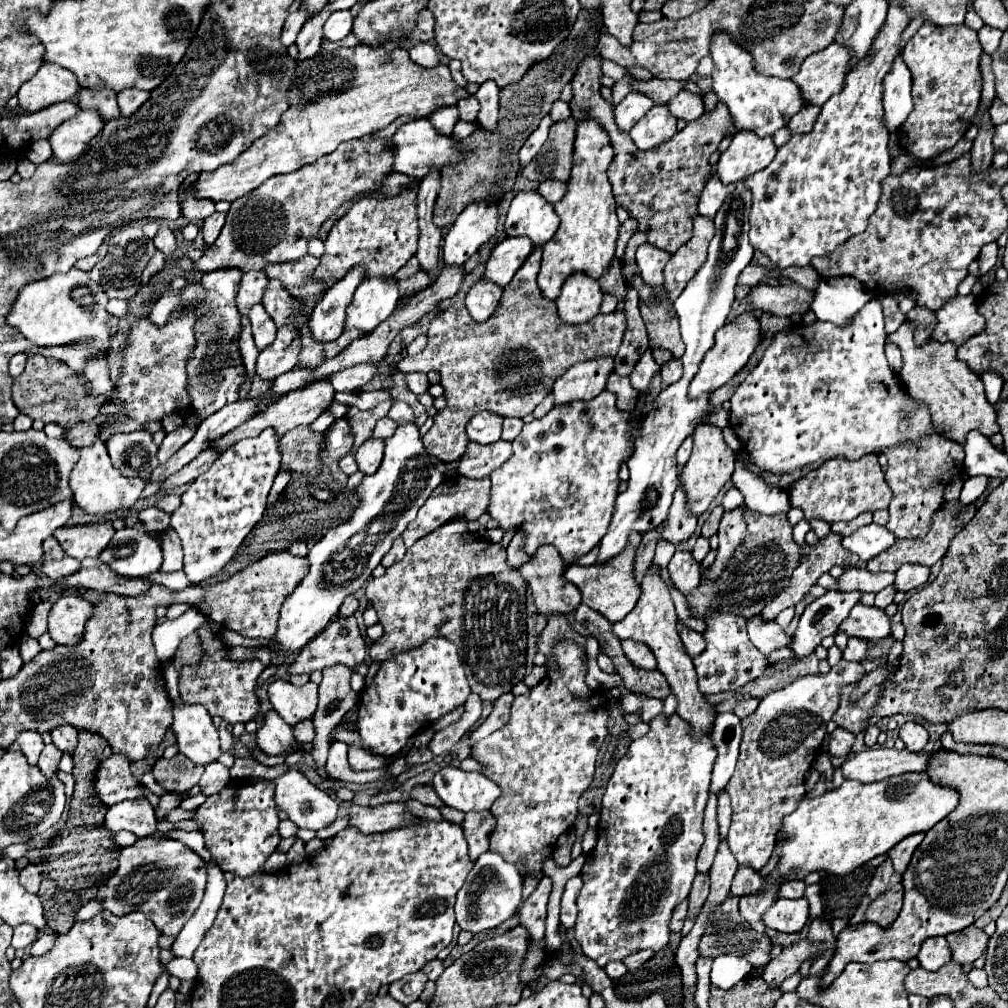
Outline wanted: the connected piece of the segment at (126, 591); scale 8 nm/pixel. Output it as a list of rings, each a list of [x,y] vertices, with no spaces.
[[[83,559],[81,571],[67,577],[61,585],[47,587],[45,591],[65,589],[65,587],[83,587],[83,589],[95,589],[95,591],[101,591],[101,593],[137,597],[137,595],[147,593],[151,585],[153,583],[147,577],[123,577],[123,575],[117,575],[115,571],[111,571],[99,559]]]

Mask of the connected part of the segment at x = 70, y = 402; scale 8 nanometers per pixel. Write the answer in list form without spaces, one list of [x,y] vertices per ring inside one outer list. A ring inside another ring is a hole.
[[[33,355],[27,359],[25,371],[13,379],[13,403],[15,407],[29,415],[31,419],[39,419],[43,423],[57,425],[73,425],[81,421],[91,421],[97,417],[99,407],[103,405],[101,397],[91,397],[87,389],[87,381],[79,377],[67,363]]]

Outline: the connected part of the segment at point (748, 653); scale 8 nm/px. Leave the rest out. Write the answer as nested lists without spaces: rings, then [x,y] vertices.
[[[713,611],[705,621],[707,621],[707,629],[705,629],[703,637],[707,641],[707,647],[701,655],[697,655],[693,659],[693,665],[699,675],[699,689],[705,695],[735,691],[735,689],[743,687],[745,683],[755,681],[757,677],[763,675],[763,671],[767,667],[767,657],[759,649],[755,649],[755,645],[749,641],[745,617]]]

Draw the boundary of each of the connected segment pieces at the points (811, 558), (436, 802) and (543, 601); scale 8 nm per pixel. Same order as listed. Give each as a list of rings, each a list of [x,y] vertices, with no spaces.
[[[829,533],[827,537],[819,539],[815,545],[803,543],[803,545],[801,545],[801,561],[799,561],[797,569],[793,571],[793,575],[791,575],[791,579],[789,579],[789,585],[761,609],[759,617],[761,617],[763,621],[773,621],[783,609],[795,607],[795,605],[809,593],[809,589],[817,583],[817,579],[819,579],[823,573],[829,573],[831,567],[835,567],[835,565],[853,567],[857,561],[859,561],[859,557],[857,557],[855,553],[851,553],[851,551],[845,551],[843,545],[841,545],[841,537],[835,535],[835,533]]]
[[[417,785],[417,787],[413,789],[411,797],[417,799],[417,801],[421,801],[423,805],[431,805],[431,807],[443,807],[443,805],[445,805],[445,803],[439,799],[439,795],[435,793],[435,789],[429,787],[429,785]]]
[[[541,547],[529,563],[521,569],[523,579],[529,583],[535,607],[547,619],[551,615],[567,615],[581,603],[581,593],[575,585],[563,579],[563,561],[553,547]]]

